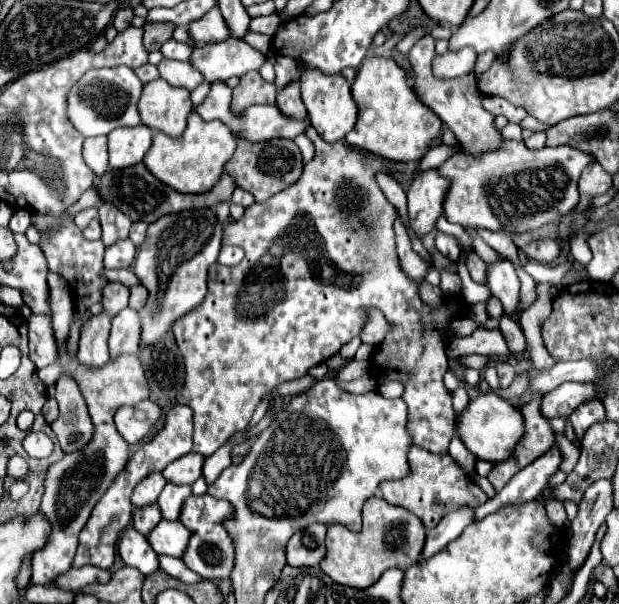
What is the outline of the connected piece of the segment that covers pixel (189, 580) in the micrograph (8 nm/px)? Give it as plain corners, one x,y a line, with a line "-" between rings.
160,556
158,560
160,560
160,568
162,568
168,576
172,576
172,578
176,578
176,580
182,580
182,582
186,582
186,584
198,584
198,580
202,580
196,572
192,572
190,568
186,568
186,564
184,564
182,560
178,560
178,558

